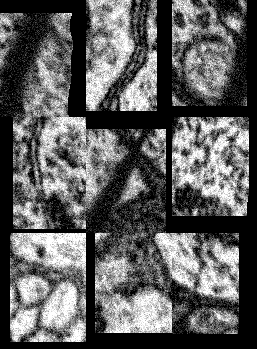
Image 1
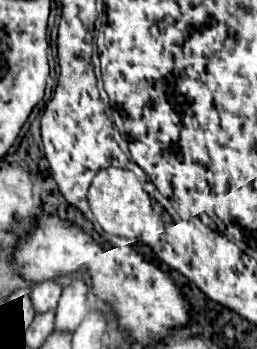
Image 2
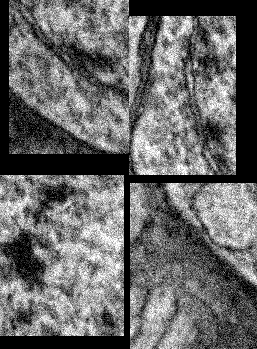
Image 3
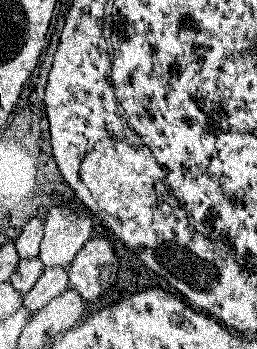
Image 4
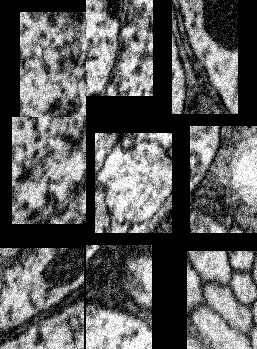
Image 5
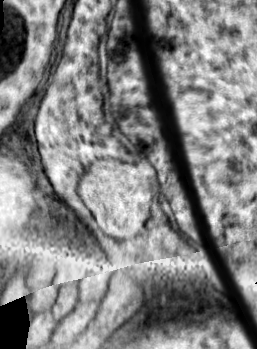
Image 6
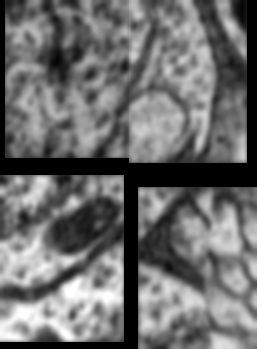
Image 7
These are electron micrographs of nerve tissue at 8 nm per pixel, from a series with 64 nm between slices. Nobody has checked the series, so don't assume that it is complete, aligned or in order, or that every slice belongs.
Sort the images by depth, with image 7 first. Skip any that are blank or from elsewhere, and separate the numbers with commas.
7, 4, 5, 6, 3, 2, 1

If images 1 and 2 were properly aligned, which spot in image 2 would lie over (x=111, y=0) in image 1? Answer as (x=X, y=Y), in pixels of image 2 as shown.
(x=29, y=22)

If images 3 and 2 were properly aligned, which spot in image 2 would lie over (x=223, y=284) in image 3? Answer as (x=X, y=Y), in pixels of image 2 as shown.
(x=139, y=267)

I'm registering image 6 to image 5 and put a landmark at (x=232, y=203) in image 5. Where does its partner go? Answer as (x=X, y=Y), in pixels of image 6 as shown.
(x=34, y=225)

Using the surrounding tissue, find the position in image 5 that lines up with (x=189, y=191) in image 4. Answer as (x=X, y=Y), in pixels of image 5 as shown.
(x=73, y=168)

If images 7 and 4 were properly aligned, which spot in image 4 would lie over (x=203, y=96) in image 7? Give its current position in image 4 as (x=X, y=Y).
(x=60, y=120)

